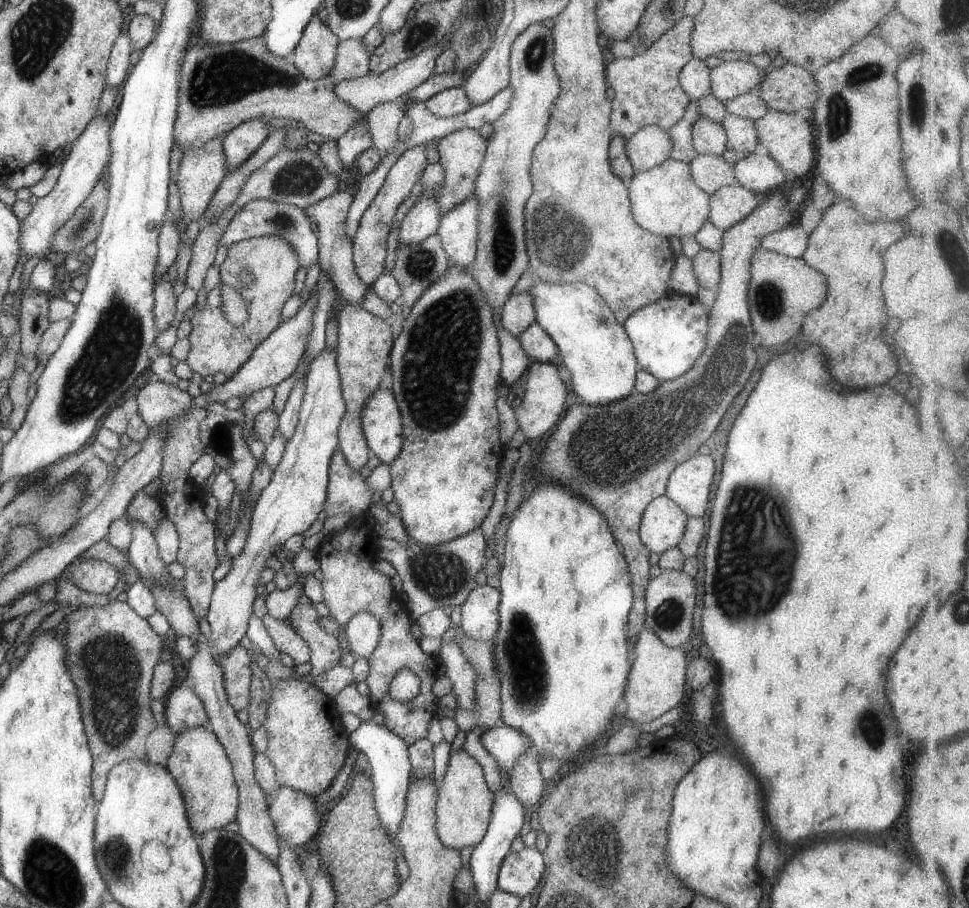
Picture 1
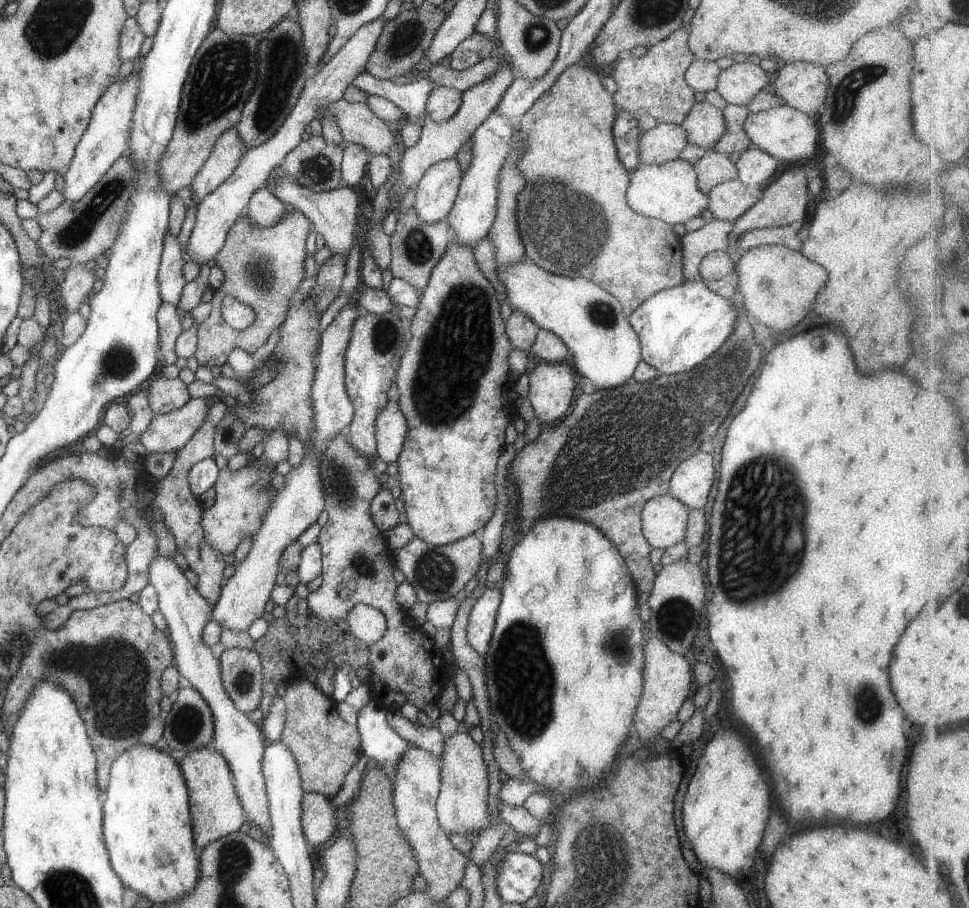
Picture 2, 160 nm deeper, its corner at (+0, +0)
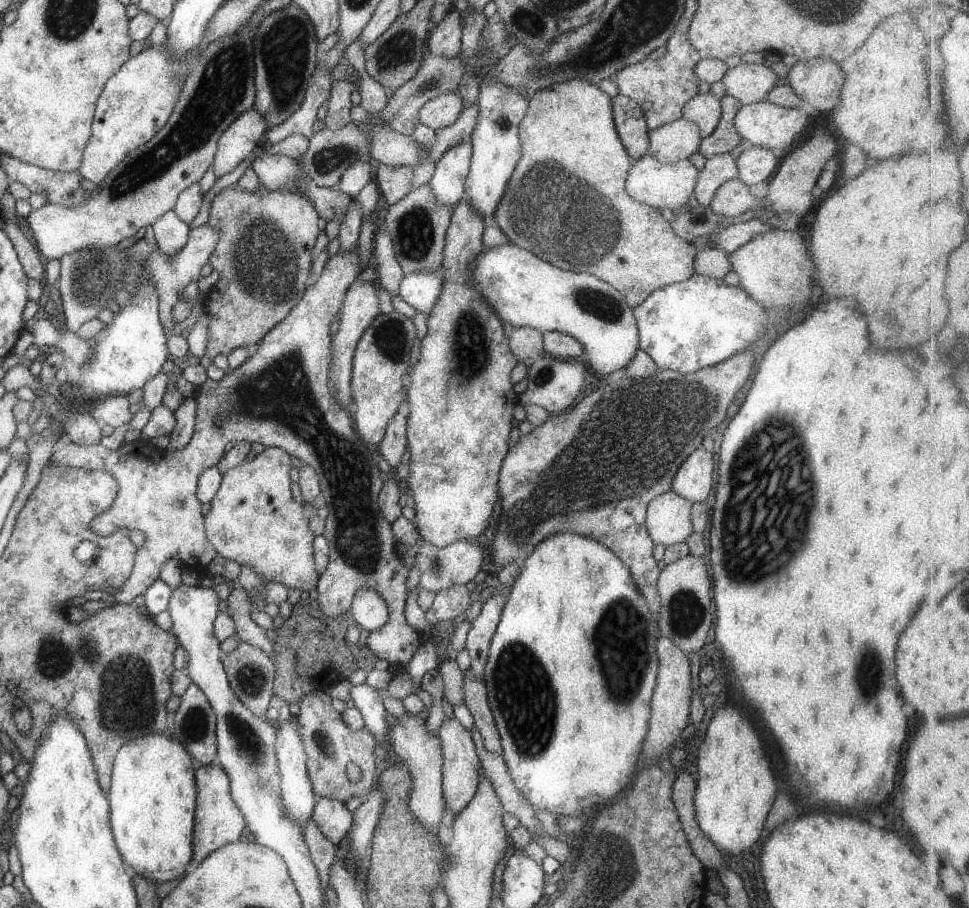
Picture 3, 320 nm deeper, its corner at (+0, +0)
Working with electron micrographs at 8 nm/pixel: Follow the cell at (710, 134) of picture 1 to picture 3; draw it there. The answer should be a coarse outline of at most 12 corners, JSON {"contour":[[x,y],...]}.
{"contour":[[696,93],[681,118],[698,126],[701,139],[715,130],[720,104]]}

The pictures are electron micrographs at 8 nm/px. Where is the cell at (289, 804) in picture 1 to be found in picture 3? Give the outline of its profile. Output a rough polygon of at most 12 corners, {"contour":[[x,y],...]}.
{"contour":[[320,797],[310,818],[337,843],[348,834],[352,812],[335,799]]}

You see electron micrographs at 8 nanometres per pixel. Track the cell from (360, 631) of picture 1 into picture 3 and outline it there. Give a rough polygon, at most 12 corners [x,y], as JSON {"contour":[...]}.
{"contour":[[359,589],[351,616],[368,632],[388,617],[386,602],[373,589]]}

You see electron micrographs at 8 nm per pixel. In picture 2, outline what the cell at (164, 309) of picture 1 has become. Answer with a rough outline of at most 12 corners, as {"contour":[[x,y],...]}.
{"contour":[[164,234],[157,275],[160,299],[176,306],[186,283],[179,240]]}

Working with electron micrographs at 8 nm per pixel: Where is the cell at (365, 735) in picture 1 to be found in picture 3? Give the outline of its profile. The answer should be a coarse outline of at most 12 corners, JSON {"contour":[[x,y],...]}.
{"contour":[[365,683],[349,690],[364,727],[381,742],[389,730],[378,693]]}

